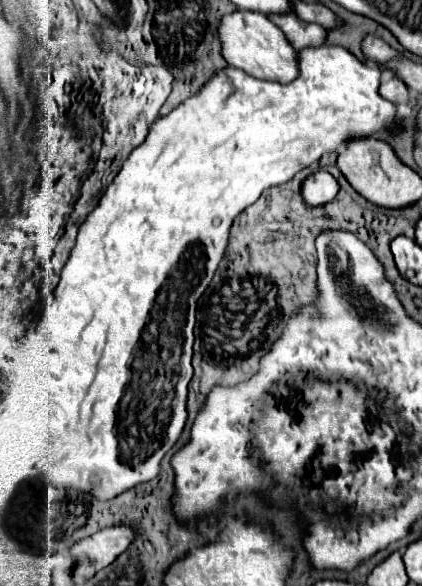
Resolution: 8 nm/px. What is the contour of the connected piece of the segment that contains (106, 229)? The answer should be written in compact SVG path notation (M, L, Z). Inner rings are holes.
M322 46L322 48L306 48L298 52L300 62L300 76L290 84L278 84L270 80L258 80L242 70L226 68L212 76L204 88L182 102L176 110L170 112L170 116L158 118L146 136L146 140L128 156L122 170L114 178L114 182L108 186L106 194L98 202L96 210L88 214L88 218L82 222L76 246L70 254L70 260L66 262L60 284L56 288L56 298L52 304L44 308L42 314L42 330L52 334L56 340L50 340L50 346L54 348L54 354L60 354L60 384L58 378L50 378L48 382L48 406L46 406L46 430L38 434L34 454L36 458L45 457L46 468L40 468L42 476L54 484L56 488L78 488L88 490L100 500L108 500L118 496L120 492L152 480L160 470L160 460L170 450L170 446L178 440L184 422L186 422L186 394L188 394L188 382L192 380L192 344L194 344L194 316L196 316L196 304L202 292L208 288L210 280L214 278L214 272L224 258L226 246L228 246L228 234L234 218L254 204L260 194L270 188L288 182L296 172L312 166L316 162L316 154L330 154L338 152L344 144L350 142L350 138L378 138L382 132L390 132L398 136L402 132L400 118L396 114L396 104L382 98L380 88L380 68L366 66L360 58L356 58L350 50L342 46Z

